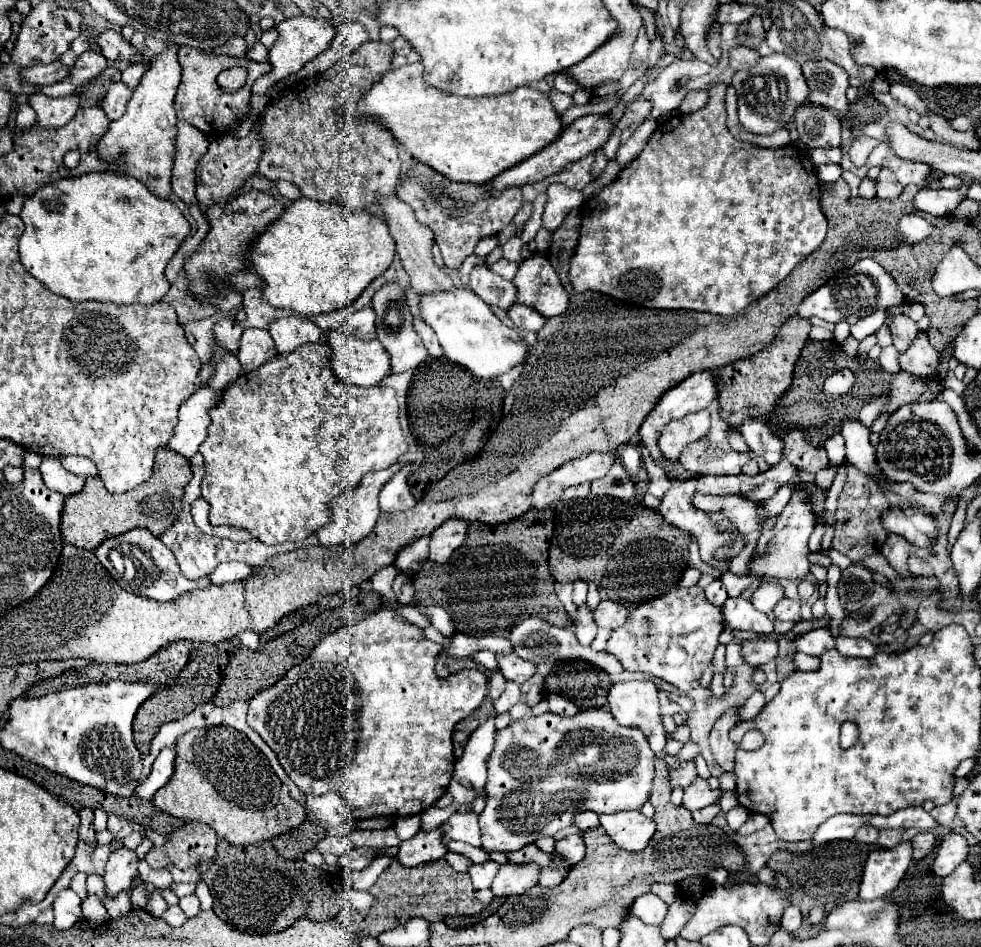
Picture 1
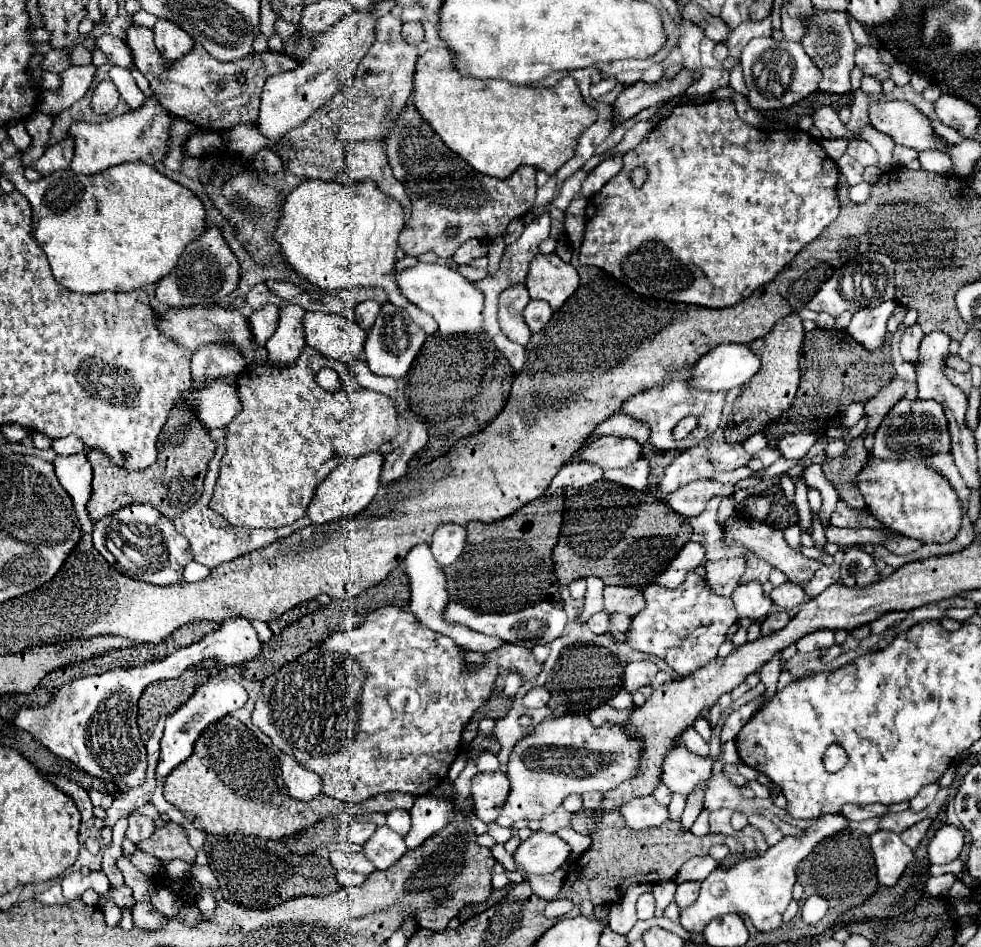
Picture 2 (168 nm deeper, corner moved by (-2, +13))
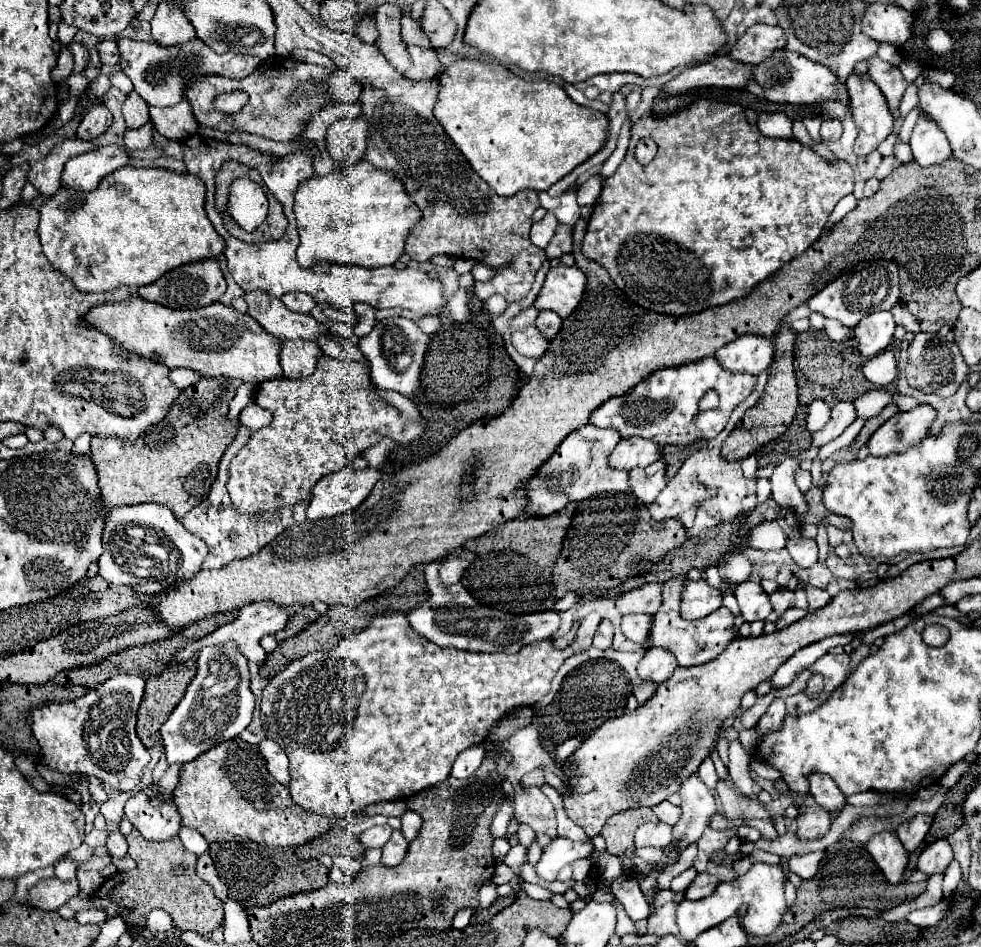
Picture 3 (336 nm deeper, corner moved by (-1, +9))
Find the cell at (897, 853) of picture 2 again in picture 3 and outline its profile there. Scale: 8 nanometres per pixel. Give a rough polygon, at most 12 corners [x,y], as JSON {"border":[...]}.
{"border":[[881,831],[867,841],[867,851],[897,885],[909,853],[893,831]]}

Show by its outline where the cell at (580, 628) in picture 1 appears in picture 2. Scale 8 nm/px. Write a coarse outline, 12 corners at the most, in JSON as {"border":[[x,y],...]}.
{"border":[[602,611],[588,621],[588,627],[602,635],[608,631],[608,615]]}

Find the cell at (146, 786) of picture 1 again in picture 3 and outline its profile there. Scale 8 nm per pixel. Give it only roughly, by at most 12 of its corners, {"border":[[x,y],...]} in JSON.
{"border":[[237,645],[199,653],[161,727],[167,763],[189,763],[249,723]]}

